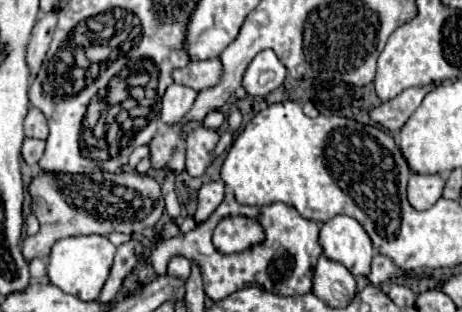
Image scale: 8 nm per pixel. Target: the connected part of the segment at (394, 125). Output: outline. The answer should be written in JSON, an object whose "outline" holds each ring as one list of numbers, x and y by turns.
{"outline":[[435,84,425,86,425,88,409,88,409,90,401,92,397,98,375,106,371,110,371,118,375,122,379,122,381,126,385,126,389,132,397,132,407,122,407,118,415,112,415,108,419,108,425,94,431,92,433,88,435,88]]}

